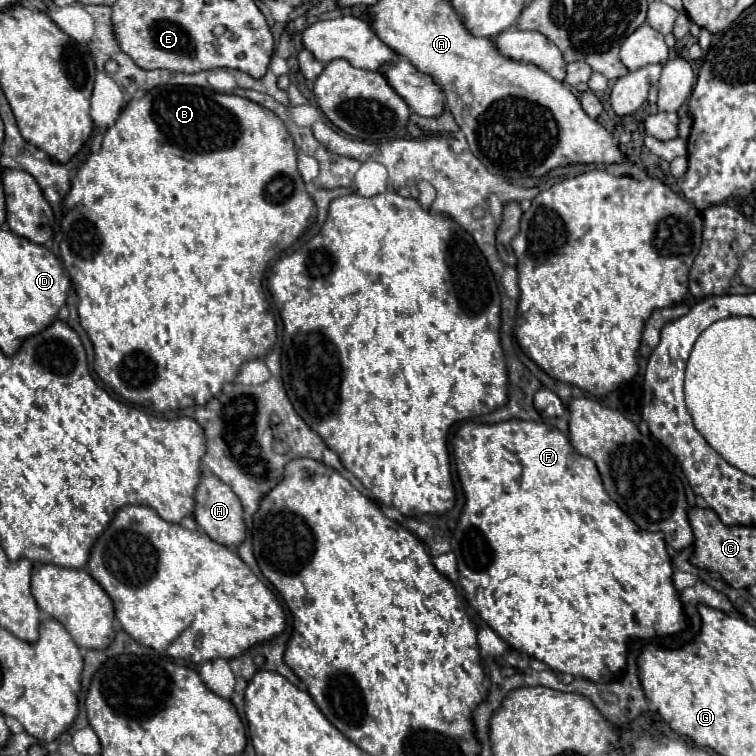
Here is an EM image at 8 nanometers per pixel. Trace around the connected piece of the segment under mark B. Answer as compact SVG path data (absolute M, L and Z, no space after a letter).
M196 86L152 88L142 98L130 100L128 106L120 112L114 126L106 130L100 152L92 154L82 164L76 178L72 180L72 190L64 198L60 256L80 298L80 324L94 344L96 374L116 394L120 394L128 402L138 402L136 406L152 408L154 412L204 406L222 390L224 384L236 380L238 370L244 362L264 358L272 350L276 342L276 320L266 302L262 280L270 261L290 248L304 232L308 232L316 218L316 204L306 192L304 180L296 168L296 156L298 150L292 136L288 134L282 120L270 110L264 110L262 106L240 96L216 94L214 90Z

